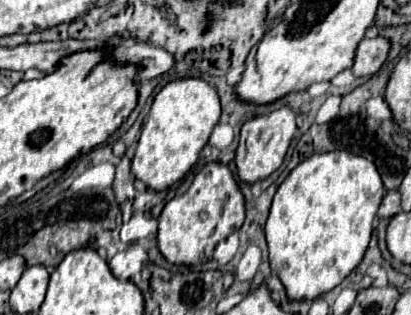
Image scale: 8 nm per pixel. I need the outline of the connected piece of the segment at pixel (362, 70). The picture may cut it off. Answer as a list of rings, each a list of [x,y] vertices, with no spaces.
[[[381,36],[361,40],[357,46],[357,52],[355,52],[353,66],[351,66],[353,74],[355,76],[373,76],[385,62],[387,52],[389,52],[389,42]]]

